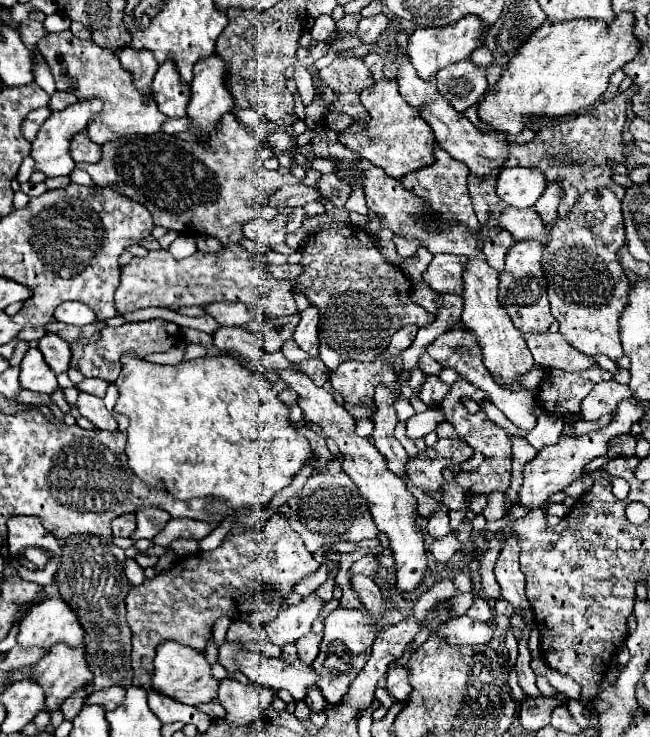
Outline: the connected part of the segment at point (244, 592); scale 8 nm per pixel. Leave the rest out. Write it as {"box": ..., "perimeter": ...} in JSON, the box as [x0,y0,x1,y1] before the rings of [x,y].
{"box":[126,514,318,688],"perimeter":[[[274,514],[266,520],[264,528],[230,534],[216,550],[186,556],[172,570],[144,580],[142,586],[132,588],[126,596],[126,622],[132,632],[132,682],[148,688],[152,682],[154,650],[162,640],[176,640],[204,652],[214,622],[234,612],[248,616],[232,616],[232,620],[264,626],[278,612],[278,604],[274,604],[278,596],[292,592],[296,580],[316,570],[318,562],[304,548],[302,538],[292,532],[288,518]]]}

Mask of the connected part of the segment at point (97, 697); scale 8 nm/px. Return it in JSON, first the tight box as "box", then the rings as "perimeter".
{"box":[88,686,126,710],"perimeter":[[[110,686],[104,690],[92,692],[88,696],[88,702],[90,704],[102,704],[106,710],[114,710],[116,706],[120,706],[124,702],[124,694],[126,694],[124,686]]]}

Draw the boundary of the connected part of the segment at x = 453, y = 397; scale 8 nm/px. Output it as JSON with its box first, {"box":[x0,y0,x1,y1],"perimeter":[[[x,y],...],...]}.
{"box":[438,378,512,494],"perimeter":[[[460,378],[450,386],[450,392],[442,398],[442,402],[438,406],[442,408],[444,418],[454,426],[458,436],[468,446],[472,446],[472,450],[478,450],[478,452],[484,454],[484,462],[472,472],[456,474],[454,480],[456,480],[458,486],[462,486],[462,490],[466,494],[490,494],[494,490],[506,490],[510,486],[510,480],[512,480],[512,436],[508,434],[508,430],[504,430],[498,424],[494,424],[492,420],[488,420],[488,416],[482,408],[476,414],[470,414],[468,408],[462,404],[464,396],[474,400],[476,404],[482,404],[482,400],[484,400],[482,390],[476,390],[474,386],[470,386],[468,382],[464,382]]]}

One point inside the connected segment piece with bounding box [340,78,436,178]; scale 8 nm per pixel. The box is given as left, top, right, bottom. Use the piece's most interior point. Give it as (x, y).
(398, 139)

